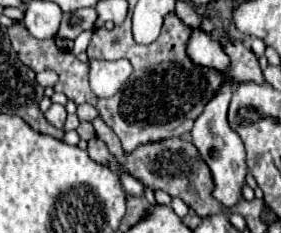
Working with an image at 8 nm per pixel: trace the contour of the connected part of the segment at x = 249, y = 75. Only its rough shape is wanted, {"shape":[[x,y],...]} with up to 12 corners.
{"shape":[[243,43],[223,47],[237,85],[265,83],[257,57]]}

